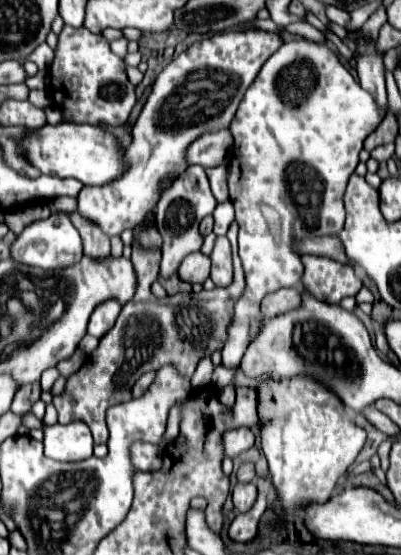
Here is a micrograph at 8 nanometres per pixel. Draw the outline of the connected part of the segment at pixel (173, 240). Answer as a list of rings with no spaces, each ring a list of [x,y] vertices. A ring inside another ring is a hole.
[[[201,165],[187,167],[187,171],[183,171],[179,175],[179,179],[171,185],[171,189],[161,195],[161,199],[157,203],[157,227],[163,237],[163,259],[161,259],[159,273],[165,279],[177,271],[177,267],[185,255],[201,249],[203,239],[201,239],[197,227],[199,227],[199,221],[203,217],[211,215],[215,207],[217,207],[217,201],[209,189],[205,167],[201,167]]]

